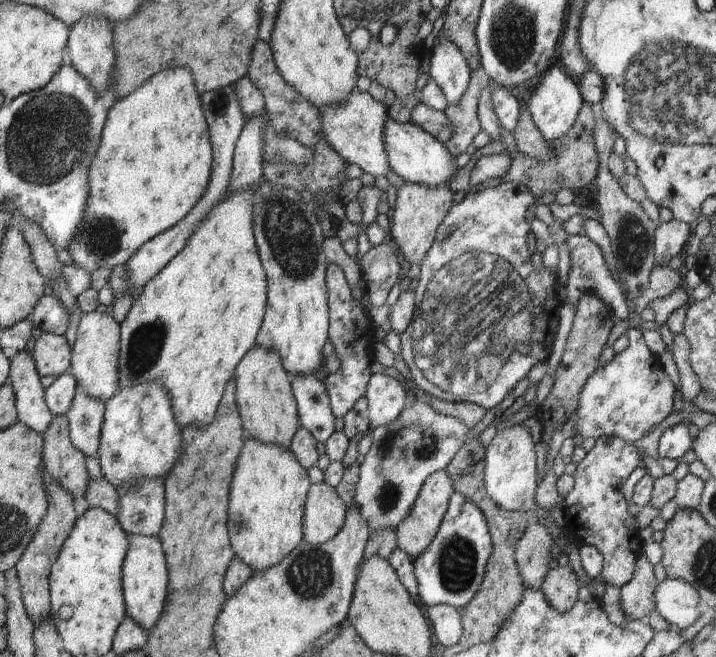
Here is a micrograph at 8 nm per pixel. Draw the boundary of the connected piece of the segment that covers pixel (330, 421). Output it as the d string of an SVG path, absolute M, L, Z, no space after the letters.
M292 375L290 380L299 423L312 433L317 442L324 443L335 431L335 416L322 376Z

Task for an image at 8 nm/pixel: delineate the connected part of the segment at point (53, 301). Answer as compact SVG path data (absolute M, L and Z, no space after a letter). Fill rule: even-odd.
M42 295L30 314L33 326L41 332L64 335L70 321L67 308L52 295Z

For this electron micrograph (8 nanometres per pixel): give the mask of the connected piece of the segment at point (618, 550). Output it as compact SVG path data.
M604 435L596 439L594 447L586 453L584 459L577 463L574 472L575 485L563 499L561 506L565 520L565 528L576 538L576 543L592 545L599 550L603 556L603 569L601 580L605 584L612 584L616 588L626 586L632 580L633 572L637 558L643 552L643 542L640 537L641 528L637 524L636 516L628 509L629 504L622 494L622 486L632 471L642 466L642 452L640 452L634 443L628 442L623 438Z

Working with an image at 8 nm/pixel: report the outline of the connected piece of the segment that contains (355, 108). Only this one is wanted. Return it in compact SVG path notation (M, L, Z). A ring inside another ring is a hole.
M357 88L337 105L316 107L320 113L320 126L323 137L328 144L348 164L358 164L363 172L372 176L385 176L390 165L384 150L383 128L388 118L387 107L374 100L370 94L360 92Z

